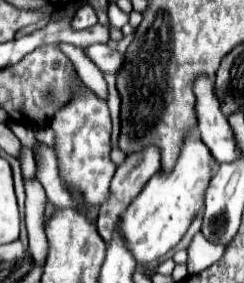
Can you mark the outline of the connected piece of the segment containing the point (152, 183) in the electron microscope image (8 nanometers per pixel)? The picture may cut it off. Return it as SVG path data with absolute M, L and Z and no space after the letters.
M189 132L175 168L165 174L155 174L147 182L139 198L135 198L123 214L119 232L127 240L127 250L131 250L139 266L149 266L161 260L171 248L177 246L177 242L183 238L189 224L203 206L203 194L211 176L211 154L207 146Z

